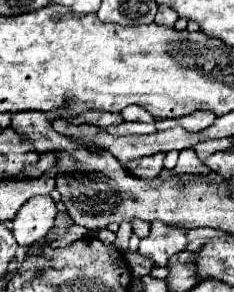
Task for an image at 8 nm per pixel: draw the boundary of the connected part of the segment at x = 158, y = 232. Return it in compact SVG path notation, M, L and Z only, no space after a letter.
M152 221L150 223L150 235L140 241L138 251L150 259L156 261L158 267L166 267L168 259L174 253L186 251L188 239L186 231L168 231L168 223L164 221Z

